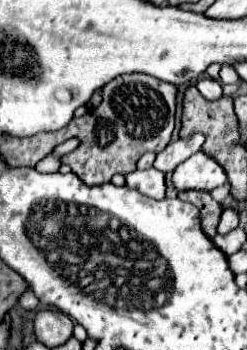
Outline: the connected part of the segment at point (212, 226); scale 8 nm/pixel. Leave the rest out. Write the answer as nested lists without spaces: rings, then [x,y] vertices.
[[[192,190],[190,194],[178,194],[180,200],[188,200],[190,204],[194,204],[198,210],[200,210],[200,220],[202,220],[202,232],[208,236],[208,238],[214,238],[216,236],[216,226],[218,226],[218,220],[220,220],[220,214],[222,214],[222,206],[212,200],[212,196],[206,192],[202,194],[200,190]]]

